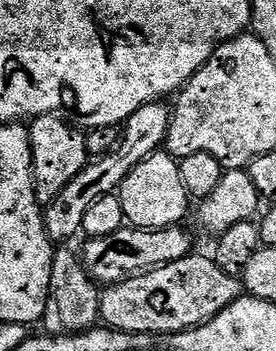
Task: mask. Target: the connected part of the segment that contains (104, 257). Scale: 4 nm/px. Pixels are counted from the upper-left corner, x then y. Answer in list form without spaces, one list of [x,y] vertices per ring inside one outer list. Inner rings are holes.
[[[124,226],[113,234],[93,236],[86,241],[81,263],[84,271],[99,286],[118,284],[120,280],[153,268],[162,268],[192,255],[191,236],[183,226],[169,228],[132,228]]]

